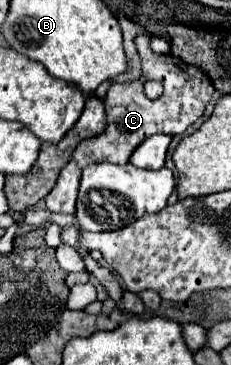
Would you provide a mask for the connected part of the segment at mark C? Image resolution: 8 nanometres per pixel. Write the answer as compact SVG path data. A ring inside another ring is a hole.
M139 33L135 39L143 75L139 81L133 83L113 83L105 97L105 113L107 113L107 127L101 135L91 137L87 141L81 141L75 149L71 161L63 167L57 185L47 195L47 209L51 211L63 211L63 213L75 213L75 201L77 201L77 187L81 181L81 171L91 163L101 161L113 161L113 163L127 163L133 155L135 147L139 147L147 137L165 133L165 135L181 135L189 125L193 125L205 111L207 103L213 97L213 85L207 75L201 75L197 67L191 67L183 63L181 59L175 59L173 55L157 55L149 47L149 33ZM145 81L161 81L165 91L159 99L151 101L143 93Z

